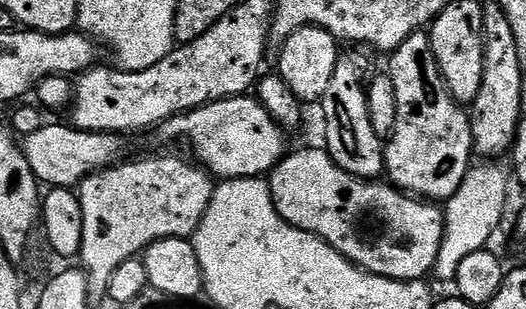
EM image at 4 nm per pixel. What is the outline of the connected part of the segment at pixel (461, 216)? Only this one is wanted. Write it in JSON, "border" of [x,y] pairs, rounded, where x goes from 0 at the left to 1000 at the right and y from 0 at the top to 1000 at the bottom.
{"border":[[[895,534],[882,570],[875,608],[844,657],[844,757],[837,790],[837,816],[829,828],[829,854],[821,877],[848,919],[861,916],[867,877],[897,816],[913,816],[933,793],[932,767],[947,744],[954,702],[962,693],[962,563],[947,537]]]}

